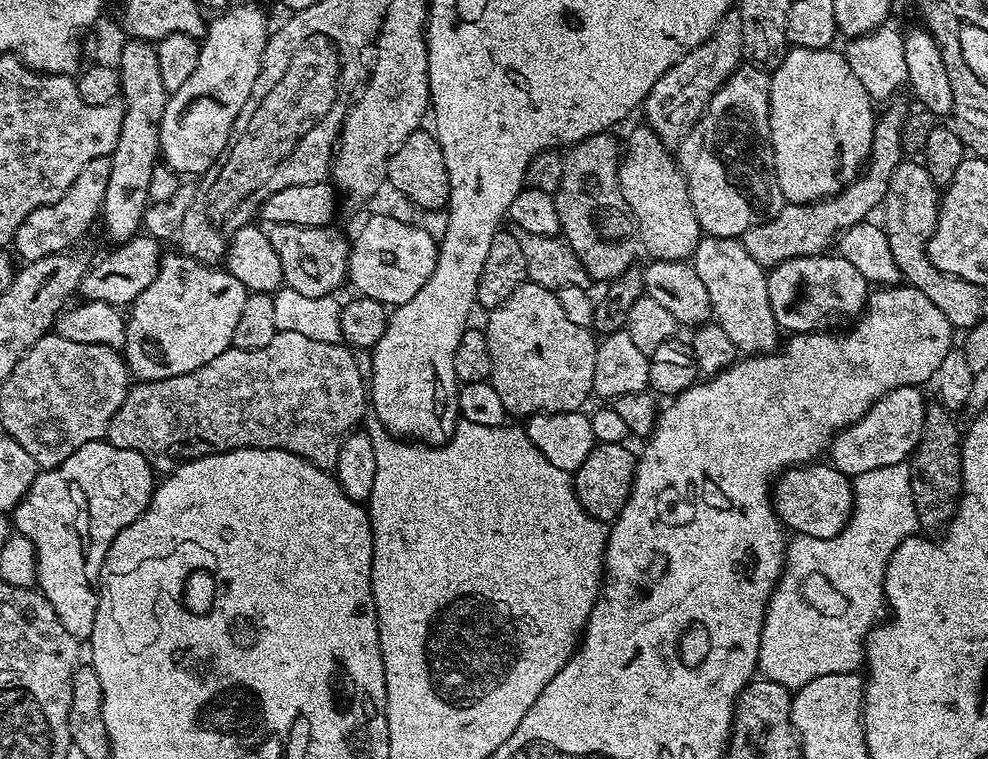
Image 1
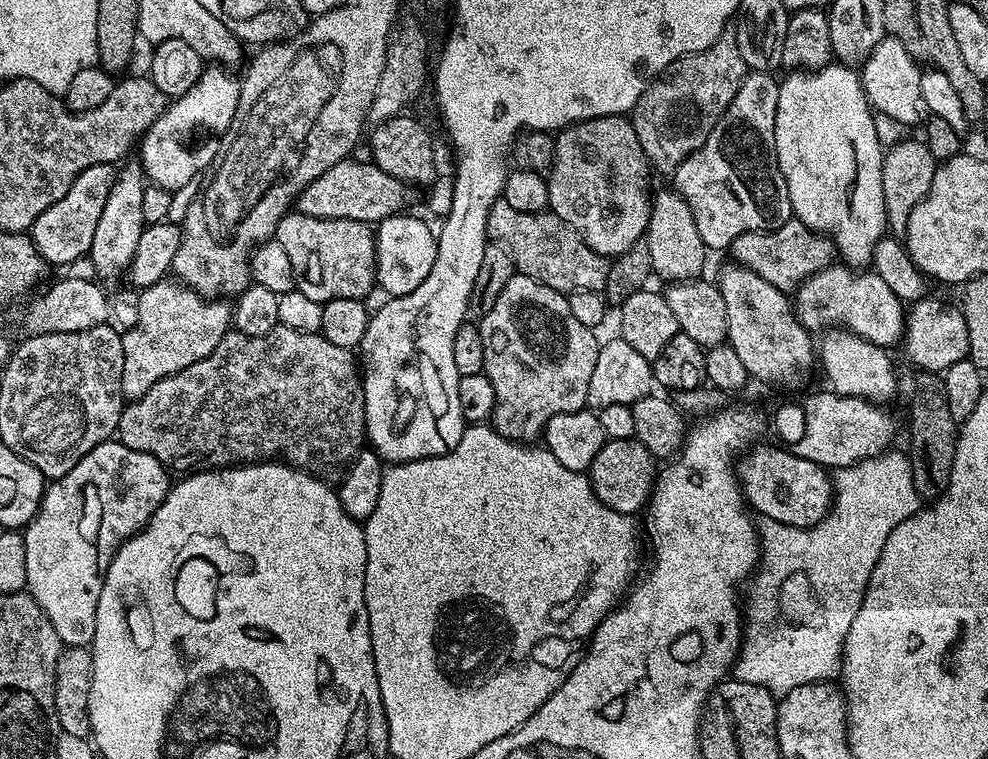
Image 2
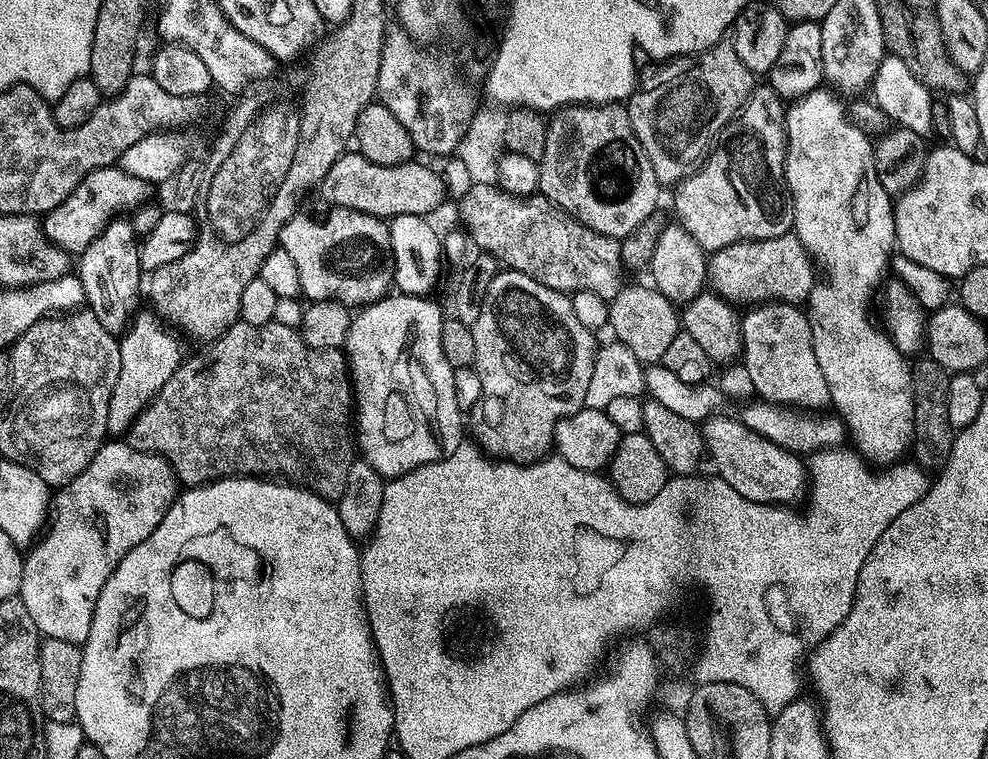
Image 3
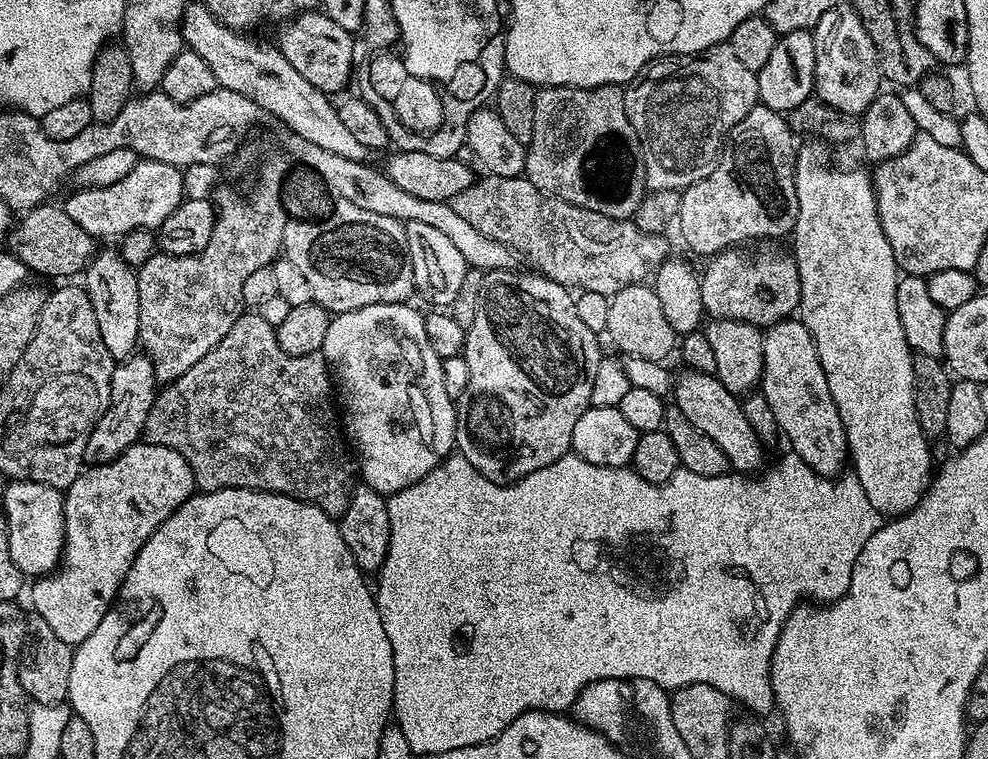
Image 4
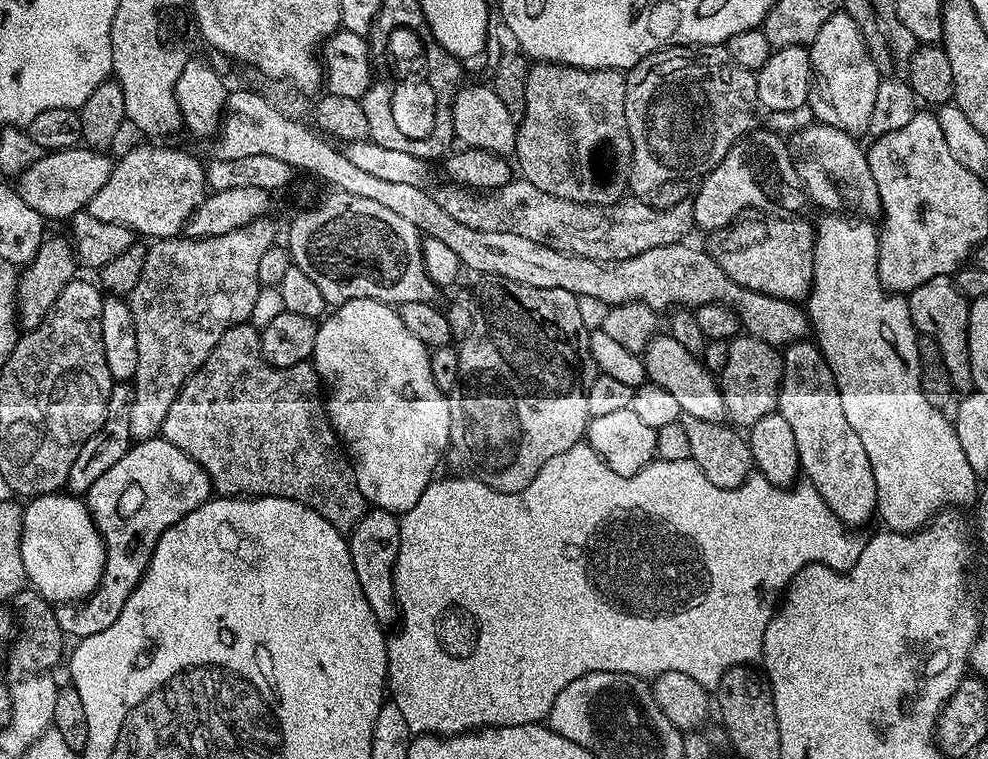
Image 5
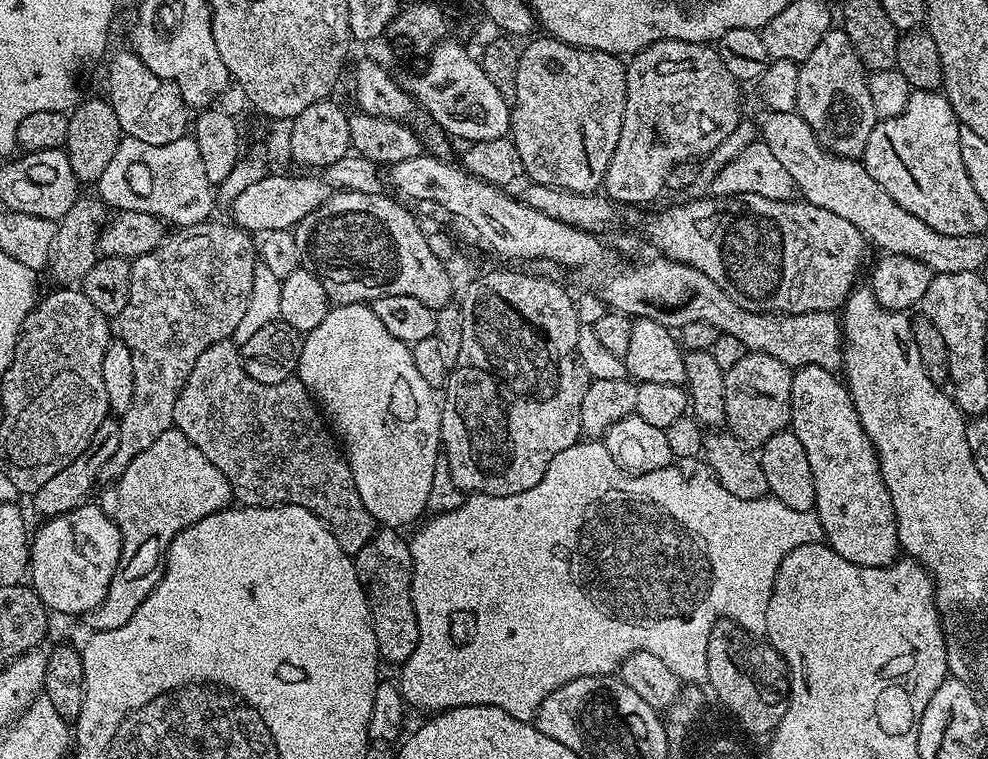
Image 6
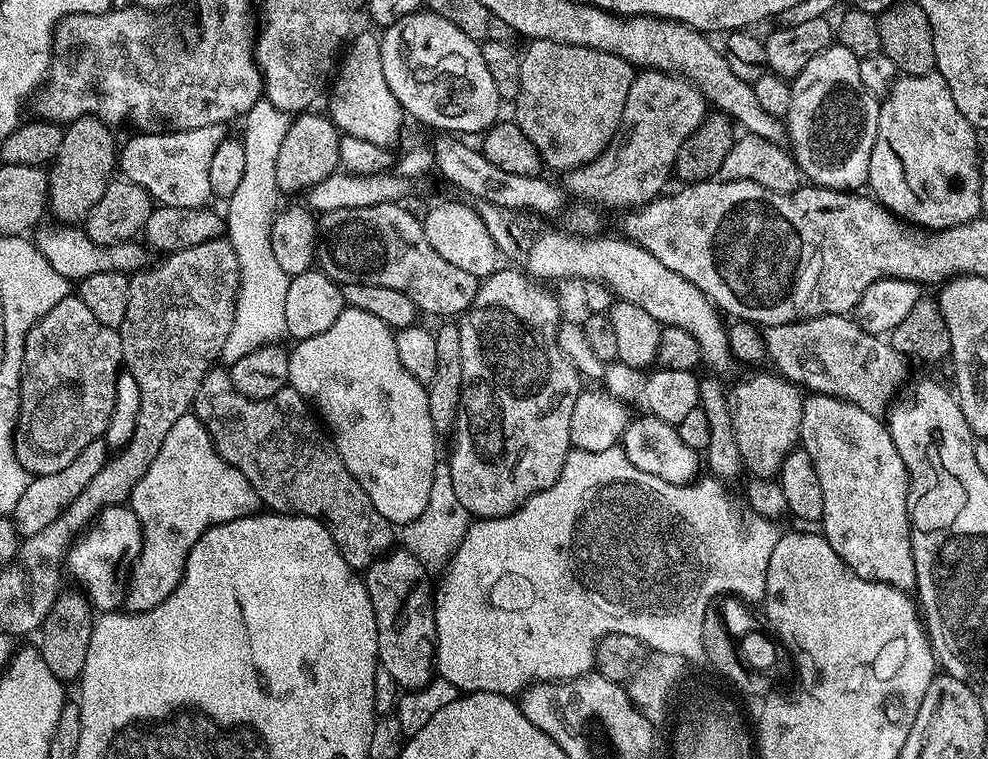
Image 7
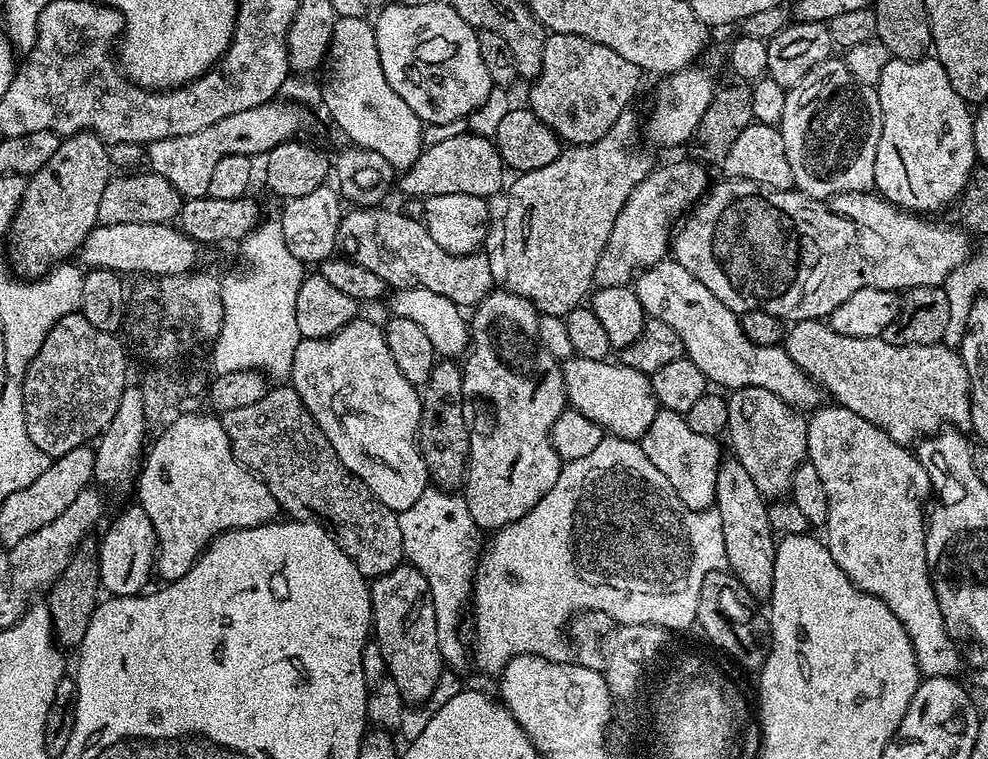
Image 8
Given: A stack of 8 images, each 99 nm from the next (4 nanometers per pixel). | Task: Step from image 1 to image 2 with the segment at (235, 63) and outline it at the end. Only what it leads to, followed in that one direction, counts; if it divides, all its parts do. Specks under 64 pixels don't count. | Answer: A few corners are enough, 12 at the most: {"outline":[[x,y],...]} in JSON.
{"outline":[[205,67],[143,134],[138,163],[173,193],[213,167],[240,80]]}

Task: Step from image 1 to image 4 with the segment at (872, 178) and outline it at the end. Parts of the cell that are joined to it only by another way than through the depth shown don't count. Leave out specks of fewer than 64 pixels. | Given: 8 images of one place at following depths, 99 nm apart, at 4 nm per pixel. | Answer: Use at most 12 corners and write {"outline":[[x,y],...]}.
{"outline":[[717,252],[702,268],[713,320],[767,330],[800,307],[795,259]]}

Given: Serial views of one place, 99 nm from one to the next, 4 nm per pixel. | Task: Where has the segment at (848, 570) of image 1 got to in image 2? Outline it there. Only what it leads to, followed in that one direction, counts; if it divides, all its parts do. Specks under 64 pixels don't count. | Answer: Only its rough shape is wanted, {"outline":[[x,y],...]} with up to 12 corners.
{"outline":[[889,450],[809,528],[761,519],[735,679],[840,670],[886,538],[920,511]]}

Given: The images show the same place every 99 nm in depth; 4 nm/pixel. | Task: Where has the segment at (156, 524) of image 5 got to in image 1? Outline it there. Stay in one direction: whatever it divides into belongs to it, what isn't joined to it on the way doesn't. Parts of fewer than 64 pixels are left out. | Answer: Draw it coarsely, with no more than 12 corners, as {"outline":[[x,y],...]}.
{"outline":[[107,439],[37,471],[14,509],[39,591],[94,630],[100,571],[154,469]]}

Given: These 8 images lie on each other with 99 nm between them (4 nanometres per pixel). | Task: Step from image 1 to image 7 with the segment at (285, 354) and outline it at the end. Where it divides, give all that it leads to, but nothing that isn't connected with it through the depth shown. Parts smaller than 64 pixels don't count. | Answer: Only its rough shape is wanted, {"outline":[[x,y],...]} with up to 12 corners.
{"outline":[[216,366],[191,411],[265,509],[323,520],[367,570],[393,547],[292,387],[247,400]]}

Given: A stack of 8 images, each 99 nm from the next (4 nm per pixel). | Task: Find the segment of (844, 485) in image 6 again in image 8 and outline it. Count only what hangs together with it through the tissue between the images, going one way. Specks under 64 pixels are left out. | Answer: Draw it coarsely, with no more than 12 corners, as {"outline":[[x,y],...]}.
{"outline":[[854,410],[807,417],[826,543],[955,677],[926,554],[925,461]]}

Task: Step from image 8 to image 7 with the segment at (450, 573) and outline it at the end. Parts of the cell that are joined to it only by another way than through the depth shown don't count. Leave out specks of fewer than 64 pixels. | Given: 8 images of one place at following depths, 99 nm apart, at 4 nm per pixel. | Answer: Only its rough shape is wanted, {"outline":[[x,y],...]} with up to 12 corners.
{"outline":[[438,460],[426,508],[401,547],[427,568],[451,561],[471,520]]}

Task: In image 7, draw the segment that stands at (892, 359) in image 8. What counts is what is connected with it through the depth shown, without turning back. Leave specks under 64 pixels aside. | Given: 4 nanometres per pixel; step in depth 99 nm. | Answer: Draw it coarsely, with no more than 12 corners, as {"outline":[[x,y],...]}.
{"outline":[[847,315],[773,324],[784,379],[875,416],[898,353]]}

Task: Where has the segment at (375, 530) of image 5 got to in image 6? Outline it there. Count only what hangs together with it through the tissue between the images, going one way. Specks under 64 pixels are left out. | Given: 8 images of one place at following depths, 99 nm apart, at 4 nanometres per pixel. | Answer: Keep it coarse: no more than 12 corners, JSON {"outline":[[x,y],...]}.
{"outline":[[385,527],[354,557],[381,657],[420,641],[409,541]]}

